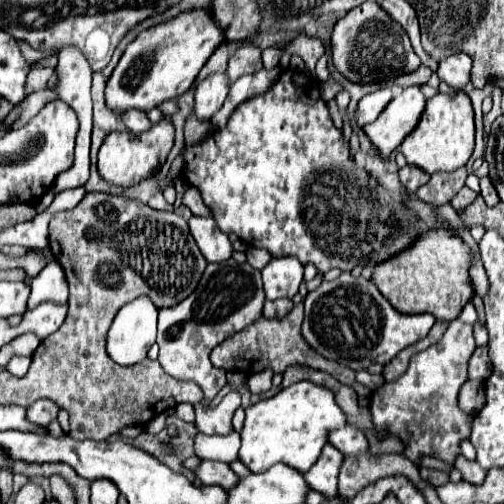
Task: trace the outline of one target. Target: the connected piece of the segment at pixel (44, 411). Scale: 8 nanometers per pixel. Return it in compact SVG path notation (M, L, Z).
M42 398L28 408L28 418L30 418L30 422L36 422L40 426L48 426L52 420L56 420L58 410L60 410L60 406L56 402Z

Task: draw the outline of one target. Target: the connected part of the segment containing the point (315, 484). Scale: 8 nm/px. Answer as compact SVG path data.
M326 444L318 462L312 466L312 470L306 472L306 480L310 482L310 488L326 494L328 498L334 498L342 462L344 462L344 454L332 444Z

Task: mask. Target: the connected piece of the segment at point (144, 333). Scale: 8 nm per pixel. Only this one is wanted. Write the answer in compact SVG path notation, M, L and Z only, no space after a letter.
M134 298L134 302L128 302L118 310L108 330L108 346L106 346L114 362L122 366L130 366L146 358L150 346L156 342L156 316L158 316L158 308L152 304L150 298Z

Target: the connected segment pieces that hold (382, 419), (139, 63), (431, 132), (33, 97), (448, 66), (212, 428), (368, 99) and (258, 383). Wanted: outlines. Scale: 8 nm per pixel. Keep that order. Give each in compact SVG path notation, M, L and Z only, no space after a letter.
M452 320L448 330L436 344L426 348L424 352L414 354L414 358L408 366L408 372L402 378L398 378L396 382L386 382L382 388L374 390L372 402L370 402L372 422L376 424L378 430L388 430L390 434L402 438L406 444L406 458L410 458L412 462L418 462L418 456L422 456L422 454L434 454L440 460L444 460L446 464L452 464L454 458L460 454L460 440L468 438L472 420L466 412L460 410L456 398L458 398L460 386L468 380L466 362L468 362L470 354L474 352L474 346L476 344L474 344L472 326L462 320Z
M204 10L182 12L172 22L152 26L138 34L138 38L128 44L118 66L106 82L106 106L118 114L126 110L152 110L166 100L174 100L190 90L200 68L216 46L224 40L222 28Z
M464 90L456 94L436 94L426 100L426 108L416 128L400 144L400 152L406 156L408 164L420 166L430 174L452 172L464 166L472 156L474 132L474 110L468 94Z
M48 88L30 94L24 101L17 104L14 108L20 108L21 113L18 119L13 123L11 129L17 130L26 125L43 107L46 102L57 100L55 92Z
M456 52L440 62L438 76L452 88L464 88L470 82L472 58L464 52Z
M238 392L226 394L226 398L216 408L194 404L198 430L202 434L230 434L230 432L234 432L232 416L234 416L234 410L238 406L240 406L240 394Z
M382 88L382 90L376 90L376 92L370 92L366 94L358 106L356 106L356 112L354 112L354 118L356 118L356 124L364 126L366 122L372 122L374 118L378 118L378 114L386 108L386 104L392 100L392 92L390 88Z
M260 370L260 372L254 372L247 380L247 385L252 394L261 394L266 392L272 384L272 370Z

